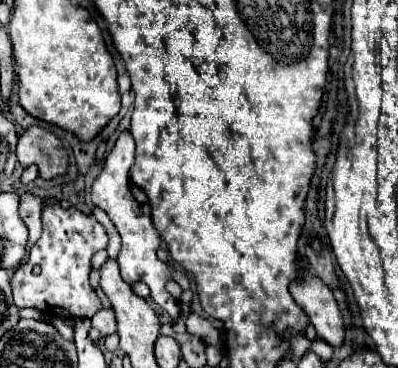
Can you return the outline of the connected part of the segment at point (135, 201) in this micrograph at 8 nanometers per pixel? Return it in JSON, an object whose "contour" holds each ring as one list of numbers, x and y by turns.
{"contour":[[125,130,119,134,113,150,107,154,103,168,99,172,99,176,93,182,93,190,91,190,91,200,95,206,99,206,101,210,107,212,107,216,111,218,111,222,115,224,117,232,121,234,121,252,117,256,119,268,121,268,121,276,125,282,135,284,135,282,145,282,151,288,151,298,171,316,177,318,179,316,179,302,175,298,171,298,171,294,165,290,165,284,171,280,173,272,185,272,181,266,169,266,165,262,161,262,157,258,157,250,161,246,161,238,155,232,153,224,151,224,151,210,149,210,149,200,145,196,145,192,141,188,137,188,135,184,131,184,129,180,129,168,135,156,135,142,133,136]]}

